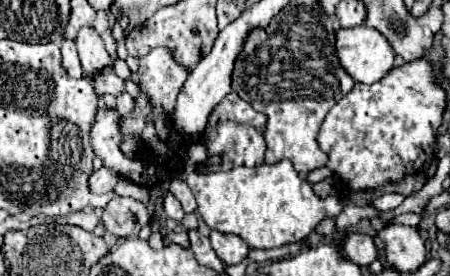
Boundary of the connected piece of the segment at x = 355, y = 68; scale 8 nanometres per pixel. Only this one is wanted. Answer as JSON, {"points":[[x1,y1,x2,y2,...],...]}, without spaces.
{"points":[[365,25,337,29,335,51,343,69,357,83,375,83,393,67,395,53,387,39]]}

